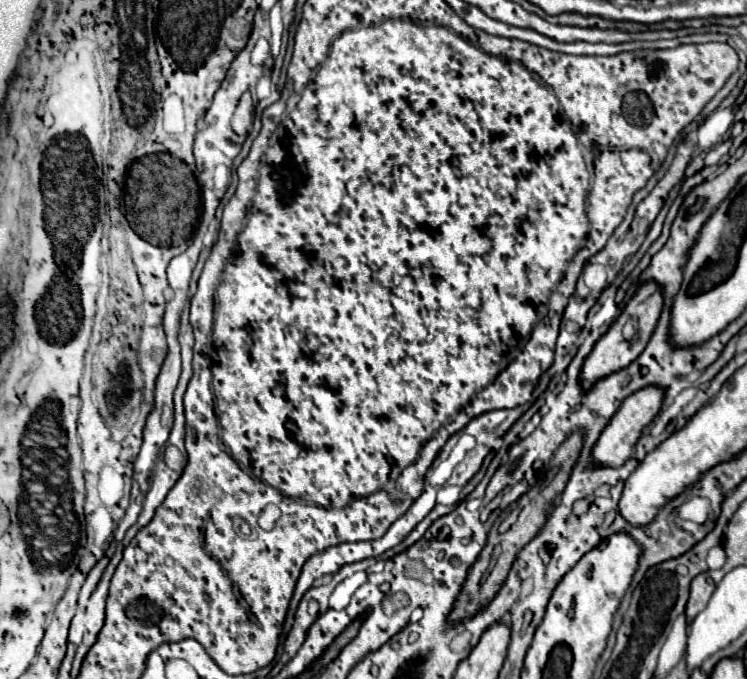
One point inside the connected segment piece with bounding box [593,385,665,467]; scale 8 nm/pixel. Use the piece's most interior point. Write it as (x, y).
(615, 445)

